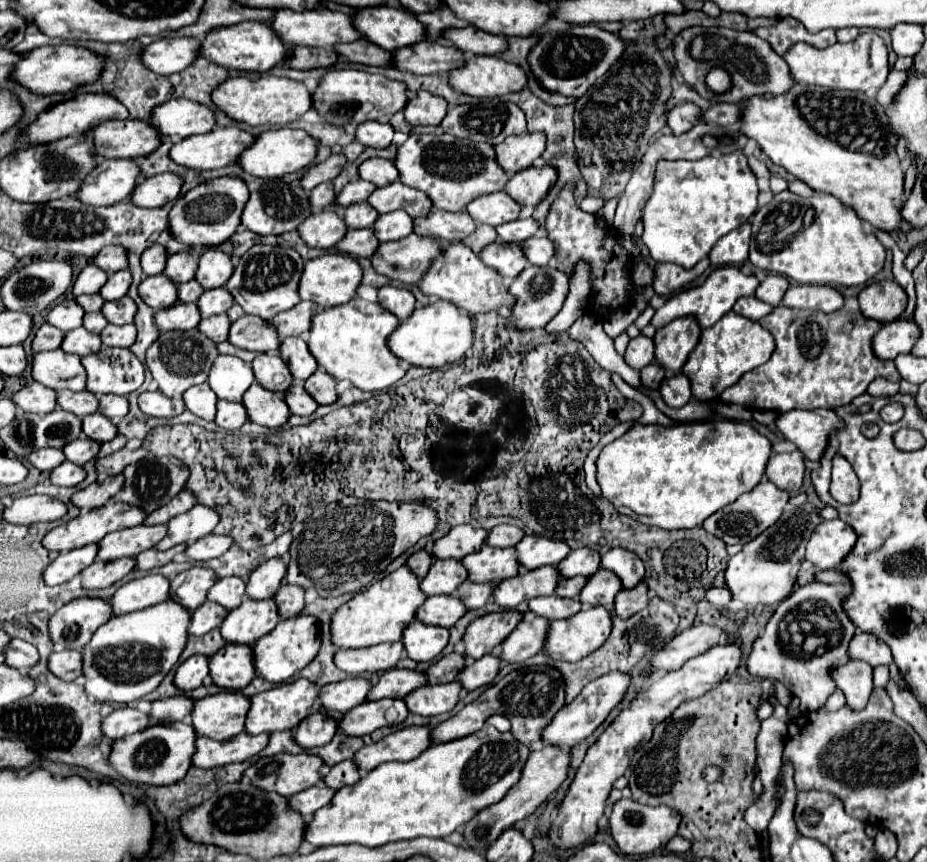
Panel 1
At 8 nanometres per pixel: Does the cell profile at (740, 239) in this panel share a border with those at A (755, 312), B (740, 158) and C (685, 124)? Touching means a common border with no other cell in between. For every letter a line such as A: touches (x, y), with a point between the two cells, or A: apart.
A: apart
B: touches (723, 236)
C: apart

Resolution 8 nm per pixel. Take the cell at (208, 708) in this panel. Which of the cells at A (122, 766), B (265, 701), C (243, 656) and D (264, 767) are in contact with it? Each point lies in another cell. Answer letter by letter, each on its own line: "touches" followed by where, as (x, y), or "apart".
A: touches (193, 727)
B: touches (247, 713)
C: touches (230, 690)
D: apart

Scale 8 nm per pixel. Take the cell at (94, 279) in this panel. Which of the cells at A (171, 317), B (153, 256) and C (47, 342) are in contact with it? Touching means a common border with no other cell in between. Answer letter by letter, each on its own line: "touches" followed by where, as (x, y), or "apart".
A: apart
B: apart
C: apart

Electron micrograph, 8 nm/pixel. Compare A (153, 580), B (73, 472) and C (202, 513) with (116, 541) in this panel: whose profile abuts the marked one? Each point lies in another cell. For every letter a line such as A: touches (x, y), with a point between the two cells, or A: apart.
A: apart
B: apart
C: touches (163, 538)

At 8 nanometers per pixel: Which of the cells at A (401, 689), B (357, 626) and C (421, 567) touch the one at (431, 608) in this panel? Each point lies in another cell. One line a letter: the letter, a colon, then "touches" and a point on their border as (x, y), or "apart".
A: apart
B: touches (419, 607)
C: apart

